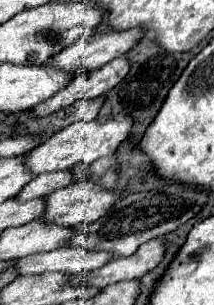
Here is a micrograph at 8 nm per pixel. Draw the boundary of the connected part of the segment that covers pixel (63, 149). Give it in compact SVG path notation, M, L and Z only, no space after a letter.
M118 115L118 117L96 117L94 121L78 121L72 123L60 131L56 131L52 137L48 137L44 143L34 147L30 153L24 155L24 165L32 175L52 173L52 171L64 171L74 167L76 163L92 163L100 157L114 155L116 147L128 137L132 127L132 119Z

